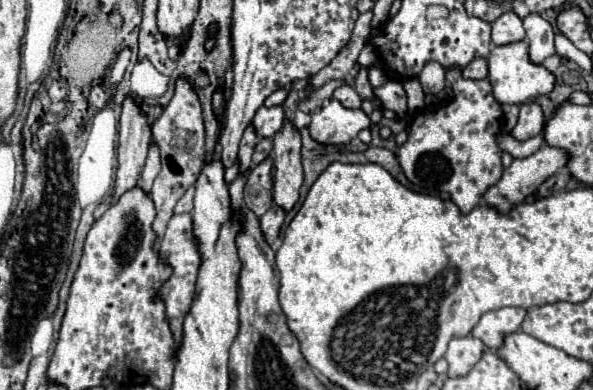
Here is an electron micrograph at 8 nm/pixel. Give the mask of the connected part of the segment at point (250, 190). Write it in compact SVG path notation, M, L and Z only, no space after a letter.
M265 158L261 164L257 164L245 184L245 206L261 218L273 204L273 160Z

